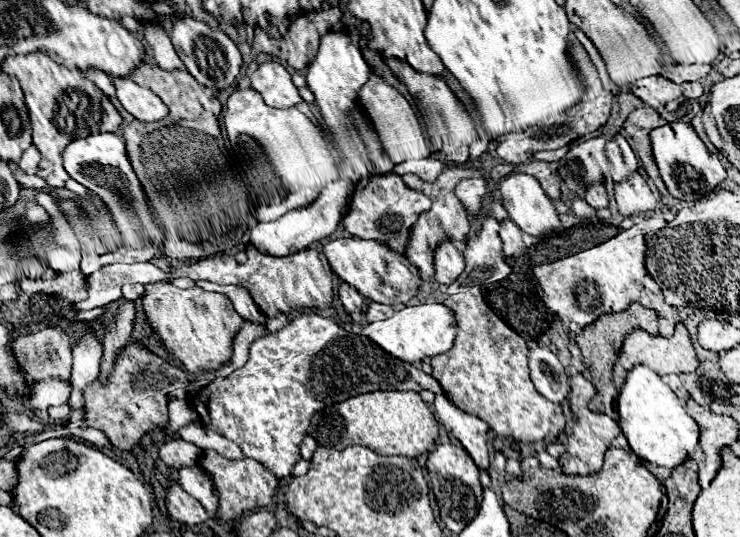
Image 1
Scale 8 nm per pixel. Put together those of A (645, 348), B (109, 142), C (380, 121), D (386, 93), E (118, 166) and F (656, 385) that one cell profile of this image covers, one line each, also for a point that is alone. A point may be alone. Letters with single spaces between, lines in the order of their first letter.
A
B E
C D
F

